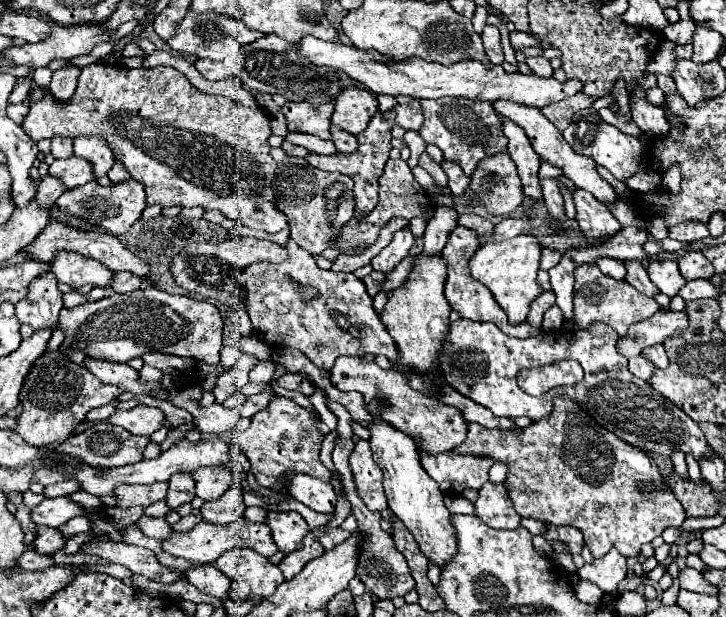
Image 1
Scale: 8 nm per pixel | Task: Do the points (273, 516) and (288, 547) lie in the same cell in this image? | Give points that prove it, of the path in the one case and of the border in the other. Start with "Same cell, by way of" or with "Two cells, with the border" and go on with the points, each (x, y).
Same cell, by way of (288, 537)

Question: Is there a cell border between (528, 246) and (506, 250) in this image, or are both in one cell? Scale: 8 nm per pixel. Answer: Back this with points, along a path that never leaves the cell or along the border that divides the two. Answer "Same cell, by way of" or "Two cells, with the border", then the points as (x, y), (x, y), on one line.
Same cell, by way of (517, 254)

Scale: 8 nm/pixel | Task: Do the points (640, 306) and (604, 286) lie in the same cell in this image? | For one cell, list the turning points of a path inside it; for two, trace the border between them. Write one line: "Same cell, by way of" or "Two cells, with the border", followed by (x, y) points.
Same cell, by way of (608, 306)

